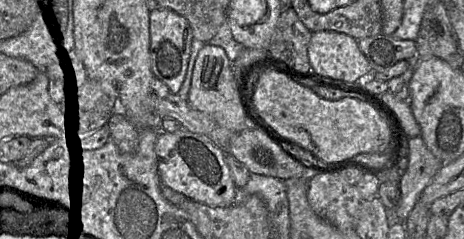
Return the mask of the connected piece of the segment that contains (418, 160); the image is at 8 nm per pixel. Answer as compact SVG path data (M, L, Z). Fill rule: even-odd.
M421 136L409 138L408 167L399 179L400 199L394 208L401 221L406 220L423 190L442 165L442 162L428 149Z

